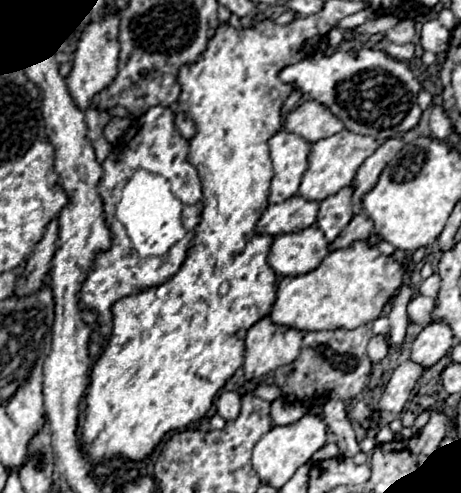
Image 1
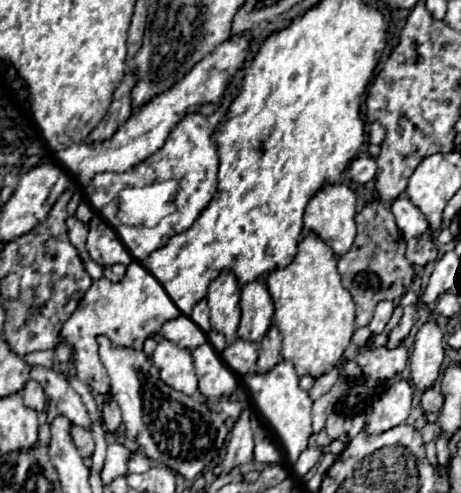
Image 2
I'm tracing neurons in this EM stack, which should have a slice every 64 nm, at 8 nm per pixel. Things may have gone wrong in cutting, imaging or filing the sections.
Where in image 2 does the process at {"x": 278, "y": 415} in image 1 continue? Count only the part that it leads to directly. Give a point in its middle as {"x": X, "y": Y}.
{"x": 411, "y": 223}

